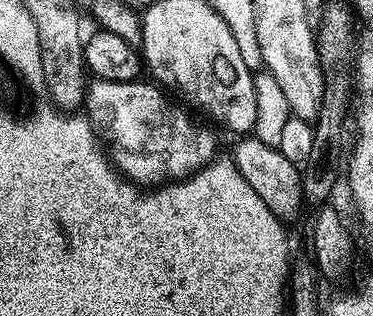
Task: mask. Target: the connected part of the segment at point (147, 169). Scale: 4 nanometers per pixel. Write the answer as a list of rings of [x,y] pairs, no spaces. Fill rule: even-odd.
[[[89,81],[83,109],[99,141],[109,142],[106,150],[111,165],[137,187],[159,188],[191,178],[213,161],[218,151],[215,136],[206,127],[199,126],[183,105],[175,106],[171,102],[173,99],[159,85],[144,81]]]

